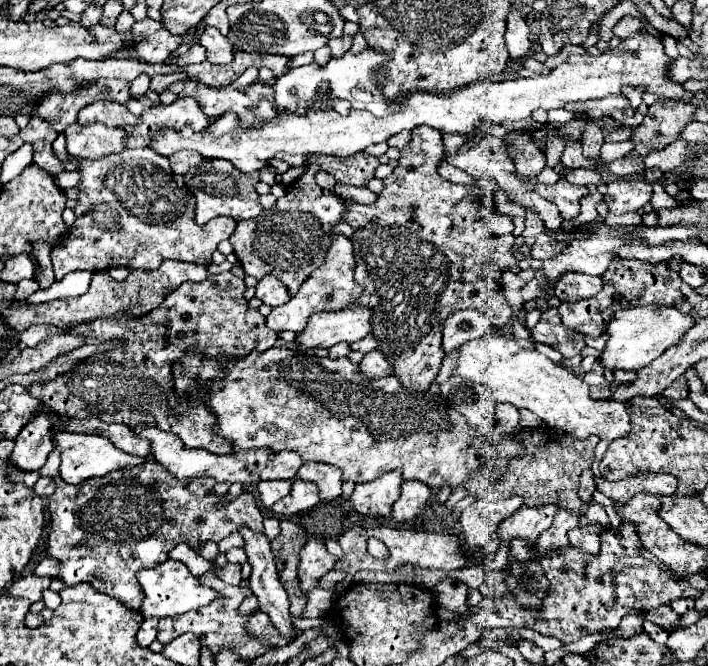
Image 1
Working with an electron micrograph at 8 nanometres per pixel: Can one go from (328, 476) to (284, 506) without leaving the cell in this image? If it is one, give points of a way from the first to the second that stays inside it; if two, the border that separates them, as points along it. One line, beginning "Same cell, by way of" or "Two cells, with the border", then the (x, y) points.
Two cells, with the border (297, 478), (301, 479), (302, 481), (311, 481), (312, 483), (315, 483), (318, 486), (319, 498), (321, 499), (321, 501)

